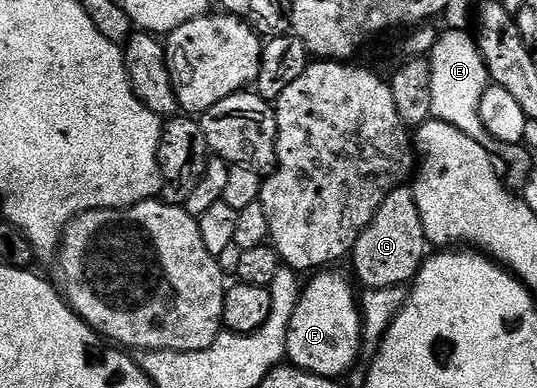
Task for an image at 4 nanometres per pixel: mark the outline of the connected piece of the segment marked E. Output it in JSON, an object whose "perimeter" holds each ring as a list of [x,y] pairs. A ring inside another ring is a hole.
{"perimeter":[[[453,29],[445,30],[445,32],[445,35],[441,34],[437,38],[430,52],[432,65],[430,69],[430,109],[432,110],[432,118],[446,121],[450,125],[454,125],[454,129],[462,129],[462,133],[466,133],[468,137],[474,137],[481,141],[487,140],[489,134],[486,125],[482,121],[482,113],[480,112],[482,97],[490,86],[484,58],[480,48],[476,45],[475,38],[471,34],[468,34],[465,30]]]}

